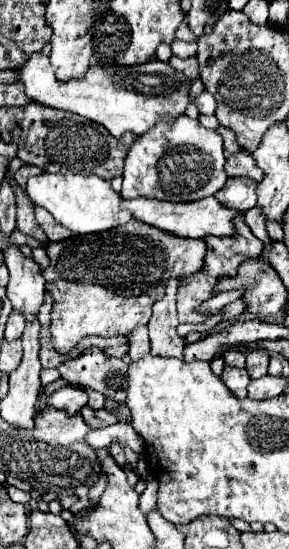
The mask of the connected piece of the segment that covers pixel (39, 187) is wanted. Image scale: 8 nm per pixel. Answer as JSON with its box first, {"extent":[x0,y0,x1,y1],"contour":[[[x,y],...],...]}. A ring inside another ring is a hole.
{"extent":[26,173,132,235],"contour":[[[40,173],[40,175],[28,177],[26,195],[36,207],[44,207],[46,211],[50,211],[56,217],[56,221],[60,221],[64,227],[68,227],[76,235],[108,231],[132,219],[132,213],[120,209],[122,197],[110,189],[108,181],[96,175],[86,177],[86,175],[72,175],[72,173],[70,175]]]}

